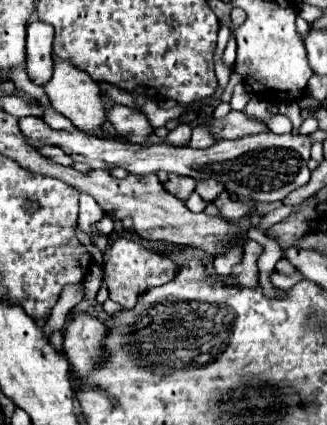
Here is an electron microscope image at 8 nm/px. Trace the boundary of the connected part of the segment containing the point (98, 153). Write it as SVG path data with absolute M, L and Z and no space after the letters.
M25 116L19 118L19 126L25 136L45 140L51 144L57 144L65 150L75 162L85 162L93 170L113 170L113 168L125 168L135 174L149 174L149 172L173 172L181 176L191 178L215 178L225 184L225 190L231 194L237 194L239 198L247 198L253 202L273 202L283 200L289 192L305 186L309 182L309 150L311 150L311 138L297 136L297 134L255 134L255 136L243 136L237 140L225 140L217 142L215 146L207 150L193 150L193 148L175 148L167 144L157 146L137 146L137 144L123 144L123 142L111 142L101 140L95 136L85 134L67 134L51 130L43 118Z

